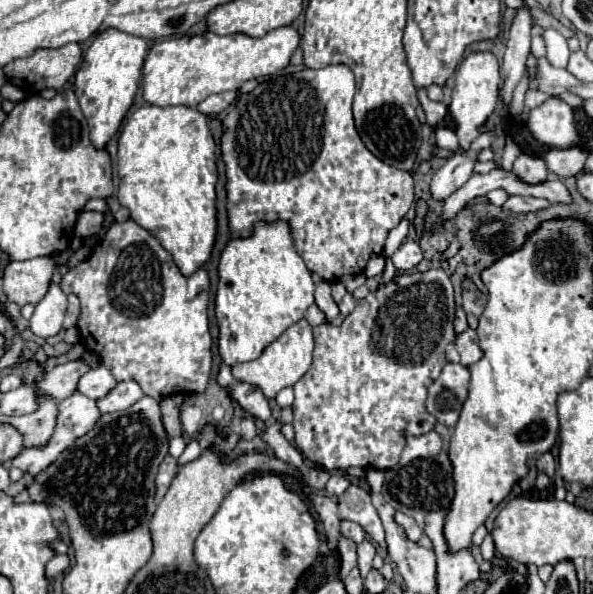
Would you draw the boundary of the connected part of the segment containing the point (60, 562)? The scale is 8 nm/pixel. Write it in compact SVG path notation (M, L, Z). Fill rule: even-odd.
M58 554L58 556L54 556L54 558L46 564L46 576L48 576L48 578L54 578L56 574L64 572L66 568L68 568L68 556L66 556L66 554Z

